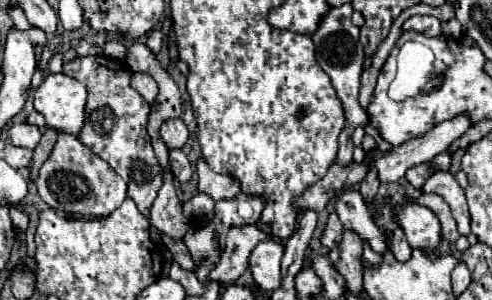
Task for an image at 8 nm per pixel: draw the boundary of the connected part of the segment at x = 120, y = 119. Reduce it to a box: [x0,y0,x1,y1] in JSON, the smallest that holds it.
[63,56,163,218]

